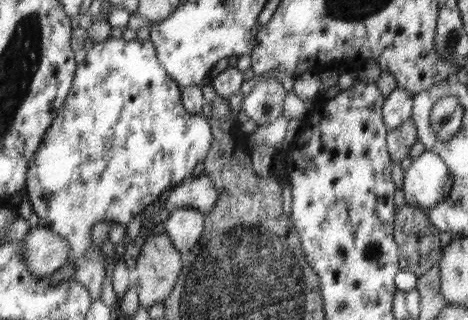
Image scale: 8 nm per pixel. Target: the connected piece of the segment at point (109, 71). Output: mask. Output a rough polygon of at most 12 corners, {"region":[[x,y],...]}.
{"region":[[150,39],[95,42],[26,195],[100,298],[126,225],[207,159]]}

